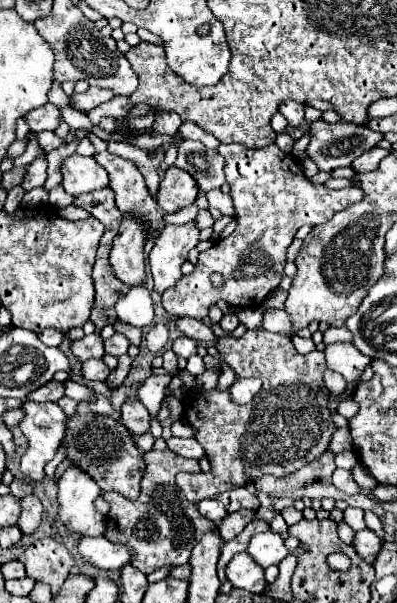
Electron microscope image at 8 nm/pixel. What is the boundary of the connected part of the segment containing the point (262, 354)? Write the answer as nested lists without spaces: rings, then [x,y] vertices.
[[[246,331],[240,339],[218,339],[216,349],[224,363],[230,365],[230,369],[236,373],[236,379],[242,377],[258,377],[262,381],[260,393],[246,405],[236,405],[230,399],[230,391],[220,391],[214,387],[212,391],[196,391],[192,389],[184,399],[184,421],[194,429],[194,439],[202,445],[202,449],[208,455],[208,461],[212,465],[210,471],[200,473],[178,473],[176,483],[184,491],[186,499],[190,501],[202,501],[208,497],[216,497],[224,491],[246,487],[248,483],[254,483],[262,475],[274,475],[274,477],[286,477],[300,467],[308,465],[310,461],[318,459],[332,439],[332,433],[336,431],[336,425],[330,419],[328,401],[318,393],[318,387],[322,385],[322,373],[326,371],[326,361],[322,351],[312,351],[308,355],[300,355],[290,337],[282,333],[270,333],[270,331]]]

